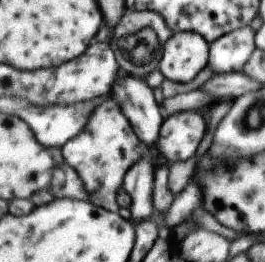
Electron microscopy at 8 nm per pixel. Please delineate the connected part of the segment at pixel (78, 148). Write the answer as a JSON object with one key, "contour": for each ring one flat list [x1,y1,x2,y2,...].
{"contour":[[112,95,96,107,93,117,89,119,88,127,61,149,64,161,82,178,83,186,89,193,89,200,98,207,105,207,115,212,121,208,117,195,125,185,126,174,140,160,150,157,152,152,153,147,142,141,130,123,129,117]]}

